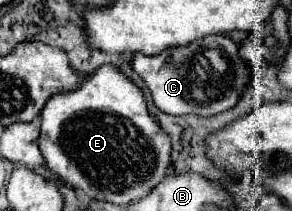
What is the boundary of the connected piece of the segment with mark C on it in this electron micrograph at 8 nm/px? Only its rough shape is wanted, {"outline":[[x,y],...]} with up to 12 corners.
{"outline":[[226,35],[134,71],[168,115],[218,115],[250,85],[250,61]]}

